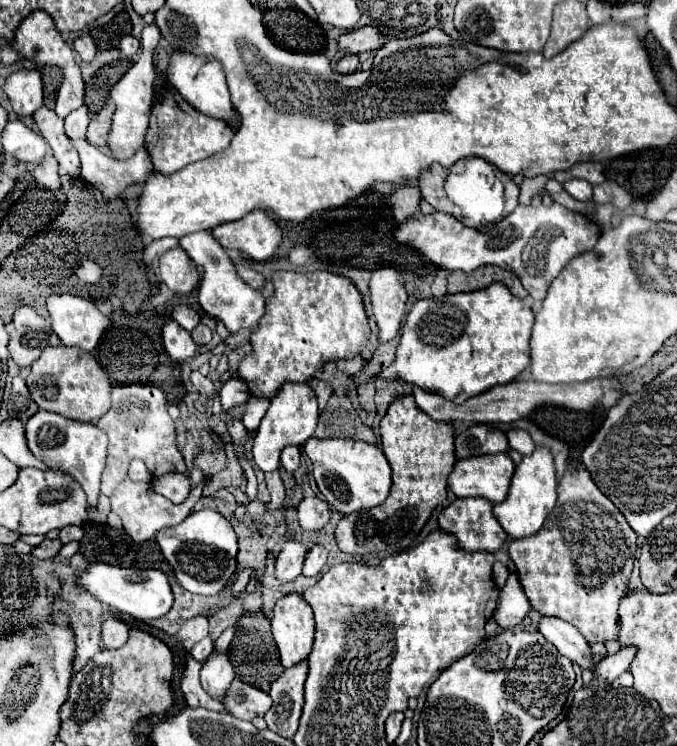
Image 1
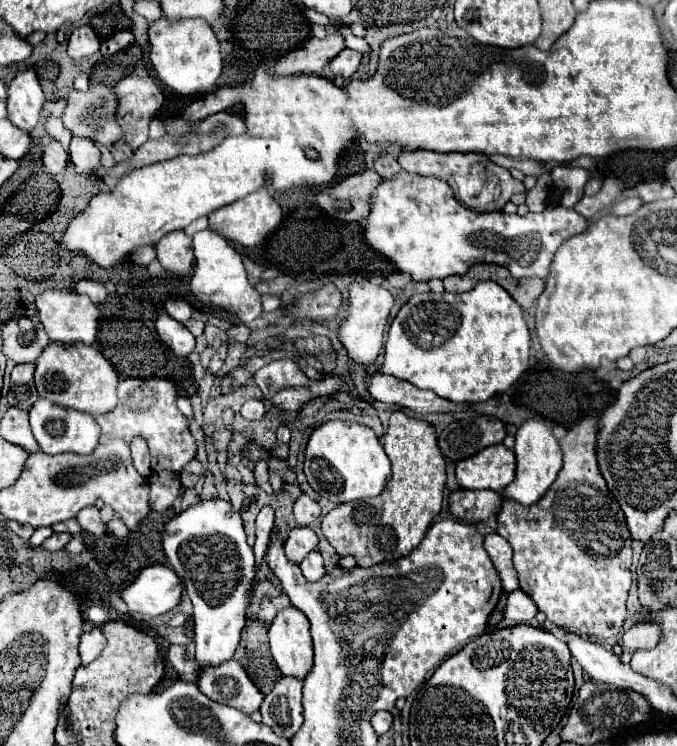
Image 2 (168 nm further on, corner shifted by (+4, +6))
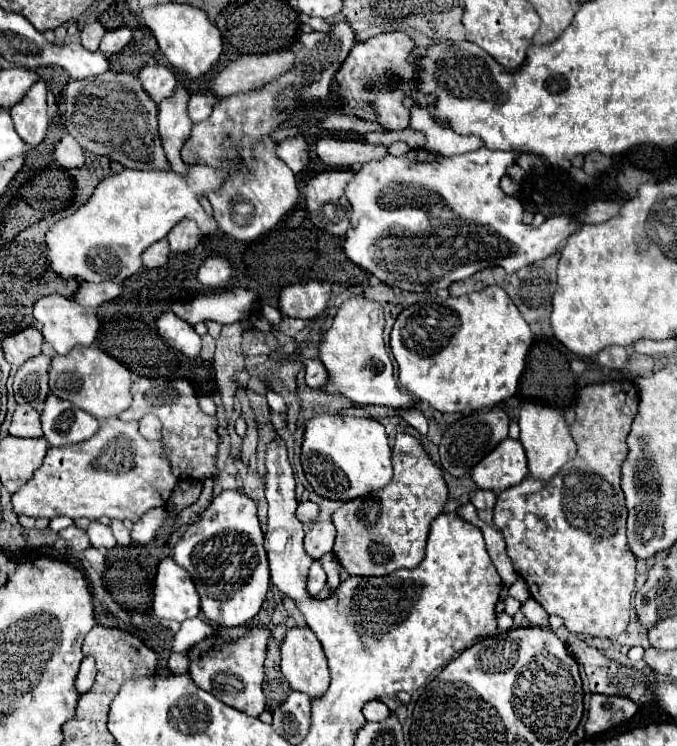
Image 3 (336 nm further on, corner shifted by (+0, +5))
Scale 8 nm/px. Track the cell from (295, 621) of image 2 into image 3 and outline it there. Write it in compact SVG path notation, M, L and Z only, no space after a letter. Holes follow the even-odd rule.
M294 626L286 632L280 646L282 674L292 690L306 692L310 698L322 696L330 684L328 664L316 634L304 626Z

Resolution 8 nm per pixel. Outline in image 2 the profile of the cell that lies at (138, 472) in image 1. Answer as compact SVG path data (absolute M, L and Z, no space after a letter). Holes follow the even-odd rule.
M134 437L134 441L130 441L130 449L132 449L132 459L134 459L134 467L138 469L140 475L150 475L150 449L146 445L144 437Z

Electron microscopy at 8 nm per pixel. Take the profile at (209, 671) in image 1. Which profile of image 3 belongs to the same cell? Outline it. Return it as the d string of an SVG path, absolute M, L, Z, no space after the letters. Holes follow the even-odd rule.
M224 490L220 496L216 496L212 504L202 512L202 516L182 534L174 548L174 560L182 568L186 568L186 572L194 580L200 594L200 608L206 620L216 622L220 628L238 628L250 622L260 612L270 586L268 560L262 542L264 536L256 518L256 504L238 490Z

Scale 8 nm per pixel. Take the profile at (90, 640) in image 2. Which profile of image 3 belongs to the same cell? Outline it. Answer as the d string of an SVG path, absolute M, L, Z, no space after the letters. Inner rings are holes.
M86 656L82 660L82 666L80 666L80 672L78 672L78 678L76 678L76 688L78 692L86 692L90 690L90 684L94 684L94 678L96 678L96 660Z

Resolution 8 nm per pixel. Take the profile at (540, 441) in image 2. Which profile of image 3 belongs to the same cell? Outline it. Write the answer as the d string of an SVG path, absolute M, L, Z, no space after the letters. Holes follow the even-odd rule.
M526 402L522 406L518 424L520 424L520 442L522 442L522 446L526 450L526 458L528 458L530 478L536 478L540 482L548 482L560 472L560 468L566 462L570 462L576 456L576 444L570 436L570 430L564 422L564 415L561 410Z

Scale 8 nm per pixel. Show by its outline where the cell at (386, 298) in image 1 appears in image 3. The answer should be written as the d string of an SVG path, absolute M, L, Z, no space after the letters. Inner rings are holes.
M350 296L338 308L334 322L320 346L320 360L328 370L328 392L342 394L350 402L356 404L374 404L374 406L390 406L390 408L408 408L414 406L414 398L408 392L398 388L394 378L394 366L386 352L384 340L384 310L376 300L368 300L364 296Z

